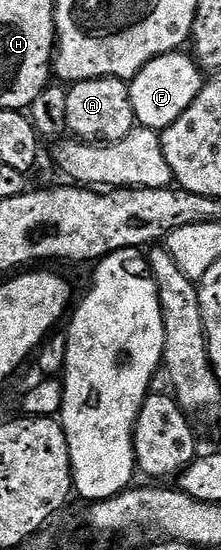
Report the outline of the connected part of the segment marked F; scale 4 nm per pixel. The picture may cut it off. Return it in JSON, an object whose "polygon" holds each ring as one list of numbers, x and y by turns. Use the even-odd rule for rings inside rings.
{"polygon":[[182,50,171,51,167,55,149,61,129,81,132,109,138,126,144,129,152,127,155,133,162,133,166,127,173,125,189,105,199,96,199,90,205,82,204,72,190,54]]}

